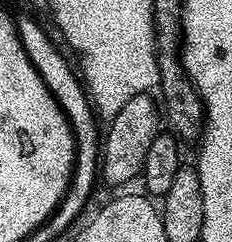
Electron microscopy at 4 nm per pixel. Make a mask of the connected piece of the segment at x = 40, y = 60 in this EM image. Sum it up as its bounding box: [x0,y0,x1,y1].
[16,16,100,226]

